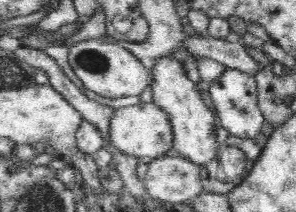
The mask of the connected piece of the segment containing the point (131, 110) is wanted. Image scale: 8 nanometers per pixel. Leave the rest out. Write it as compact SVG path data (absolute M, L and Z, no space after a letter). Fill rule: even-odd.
M152 102L114 109L109 121L108 139L110 146L137 159L145 156L156 159L171 149L174 143L171 121L167 113Z

